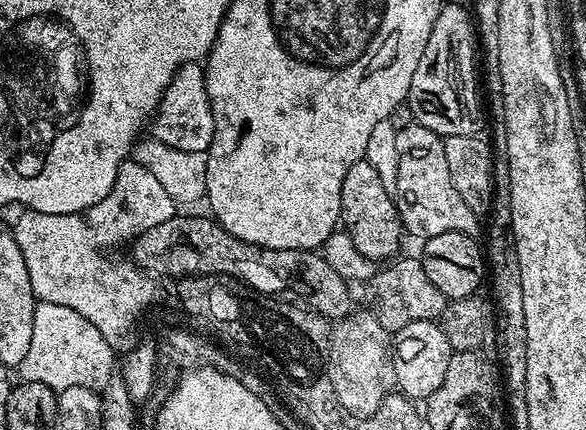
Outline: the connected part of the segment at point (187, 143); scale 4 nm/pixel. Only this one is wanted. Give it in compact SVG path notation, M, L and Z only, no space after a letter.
M192 61L181 65L171 79L167 91L157 104L157 111L151 118L152 140L167 143L167 147L179 147L179 151L206 152L215 135L215 119L207 95L204 68Z

